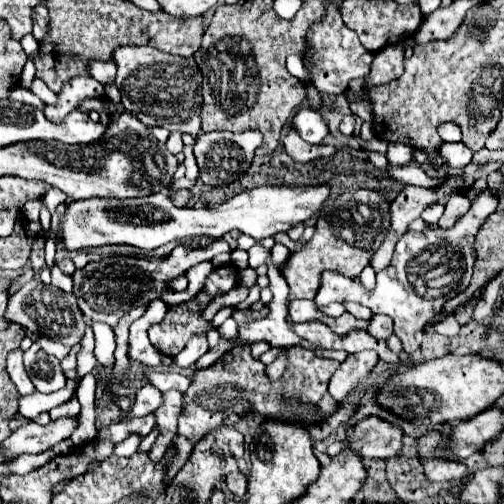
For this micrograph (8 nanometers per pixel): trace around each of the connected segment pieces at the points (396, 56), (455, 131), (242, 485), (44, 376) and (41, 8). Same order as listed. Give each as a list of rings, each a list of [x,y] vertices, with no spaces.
[[[401,41],[395,45],[387,45],[383,51],[377,51],[363,85],[373,87],[397,79],[404,71],[404,48],[405,42]]]
[[[439,123],[437,133],[445,133],[445,141],[461,141],[461,129],[455,123]]]
[[[239,471],[237,473],[229,473],[225,483],[227,483],[227,487],[229,487],[229,491],[233,495],[245,495],[247,493],[247,477],[243,473],[239,473]]]
[[[33,343],[25,351],[25,369],[41,393],[53,393],[67,385],[67,379],[61,371],[61,363],[55,357],[47,357],[41,349],[37,349],[37,343]]]
[[[39,1],[39,5],[35,7],[35,15],[33,15],[33,35],[37,41],[41,41],[47,35],[47,25],[49,25],[47,7],[43,1]]]

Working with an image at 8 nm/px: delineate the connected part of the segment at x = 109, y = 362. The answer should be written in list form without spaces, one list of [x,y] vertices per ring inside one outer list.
[[[93,323],[93,333],[95,333],[95,357],[97,357],[97,363],[105,369],[113,367],[115,363],[115,349],[117,349],[117,343],[115,343],[115,333],[111,327],[103,325],[103,323]]]

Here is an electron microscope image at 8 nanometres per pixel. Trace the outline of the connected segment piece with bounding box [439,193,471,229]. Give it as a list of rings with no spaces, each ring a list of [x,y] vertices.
[[[461,193],[451,195],[449,201],[445,203],[445,213],[443,213],[443,217],[439,219],[439,227],[441,227],[441,229],[451,229],[451,227],[455,227],[455,223],[469,211],[469,207],[471,207],[471,201],[469,201],[465,195],[461,195]]]

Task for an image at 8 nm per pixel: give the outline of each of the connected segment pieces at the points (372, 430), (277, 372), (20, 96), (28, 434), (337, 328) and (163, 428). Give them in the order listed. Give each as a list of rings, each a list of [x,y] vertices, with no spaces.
[[[371,415],[355,425],[347,443],[363,459],[391,459],[401,455],[403,429]]]
[[[281,353],[271,365],[267,365],[267,375],[271,379],[279,379],[285,369],[287,369],[287,359],[285,359],[285,353]]]
[[[16,86],[9,94],[9,99],[13,101],[17,101],[22,105],[31,105],[34,107],[36,105],[37,109],[43,111],[45,104],[34,95],[29,89],[22,88],[20,86]]]
[[[61,417],[57,421],[49,421],[49,425],[27,423],[7,437],[1,447],[5,449],[7,461],[13,461],[21,453],[43,453],[53,449],[59,441],[71,437],[77,429],[79,417]]]
[[[345,313],[345,315],[337,317],[337,319],[327,317],[323,323],[327,323],[327,325],[331,327],[331,331],[333,331],[333,333],[337,333],[337,335],[343,335],[343,333],[347,333],[347,331],[349,331],[349,329],[353,329],[353,327],[363,327],[363,323],[361,323],[361,321],[357,321],[355,317],[351,317],[349,313]]]
[[[165,391],[163,393],[163,405],[155,411],[157,417],[157,429],[159,429],[159,437],[155,441],[155,445],[151,447],[149,455],[151,459],[159,461],[163,457],[163,451],[173,443],[173,437],[177,435],[177,419],[183,411],[183,395],[179,391]]]

